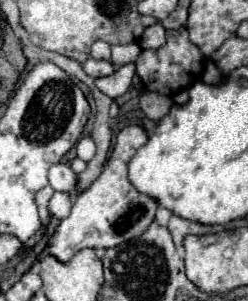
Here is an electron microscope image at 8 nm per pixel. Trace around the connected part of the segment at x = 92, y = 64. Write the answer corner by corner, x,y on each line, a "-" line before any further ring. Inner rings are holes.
88,58
84,62
84,70
88,76
92,78
100,78
100,76
110,76
114,72
114,66
112,62
108,60
94,60
94,58

